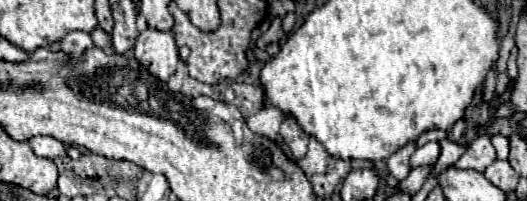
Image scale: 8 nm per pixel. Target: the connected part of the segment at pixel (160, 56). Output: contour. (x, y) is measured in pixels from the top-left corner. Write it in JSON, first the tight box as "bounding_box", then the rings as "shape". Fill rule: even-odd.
{"bounding_box":[134,27,180,81],"shape":[[[150,27],[138,35],[134,55],[140,65],[144,65],[160,81],[168,81],[168,77],[176,73],[176,67],[180,63],[174,33]]]}

